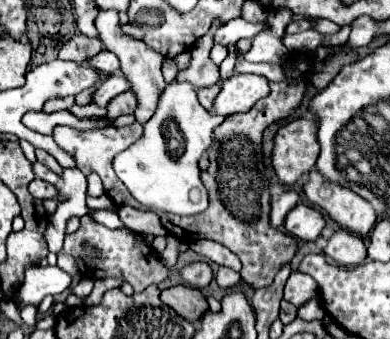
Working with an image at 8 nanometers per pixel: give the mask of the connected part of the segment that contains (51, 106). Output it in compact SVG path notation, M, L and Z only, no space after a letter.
M67 96L67 98L55 98L55 100L47 100L47 104L43 106L43 112L57 112L57 110L67 110L69 106L75 104L75 98Z

